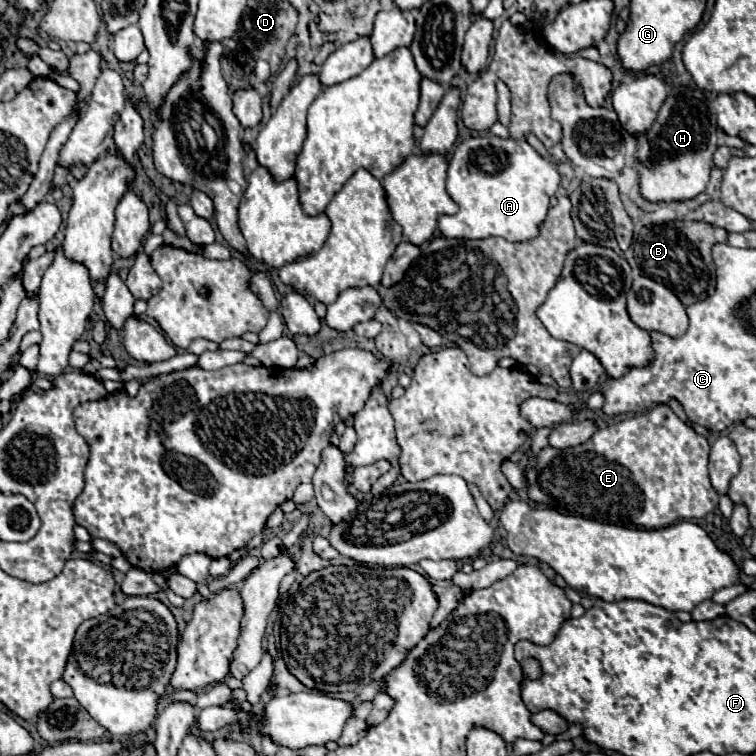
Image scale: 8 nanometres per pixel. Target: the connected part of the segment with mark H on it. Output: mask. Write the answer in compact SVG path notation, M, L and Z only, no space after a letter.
M673 87L657 113L653 127L639 137L639 193L651 203L687 201L705 191L717 149L717 119L703 91Z

